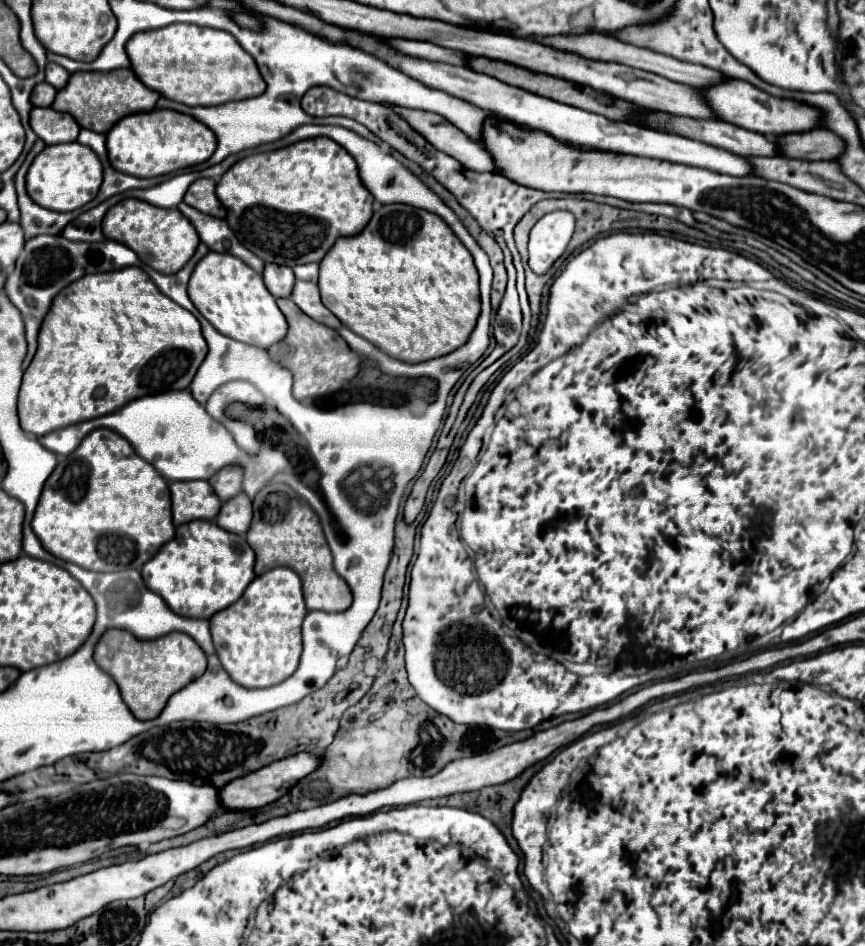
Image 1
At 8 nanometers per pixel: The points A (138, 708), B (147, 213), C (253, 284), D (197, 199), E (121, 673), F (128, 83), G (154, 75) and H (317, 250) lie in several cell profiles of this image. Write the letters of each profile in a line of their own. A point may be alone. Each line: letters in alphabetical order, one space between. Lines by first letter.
A E
B
C
D
F
G
H

